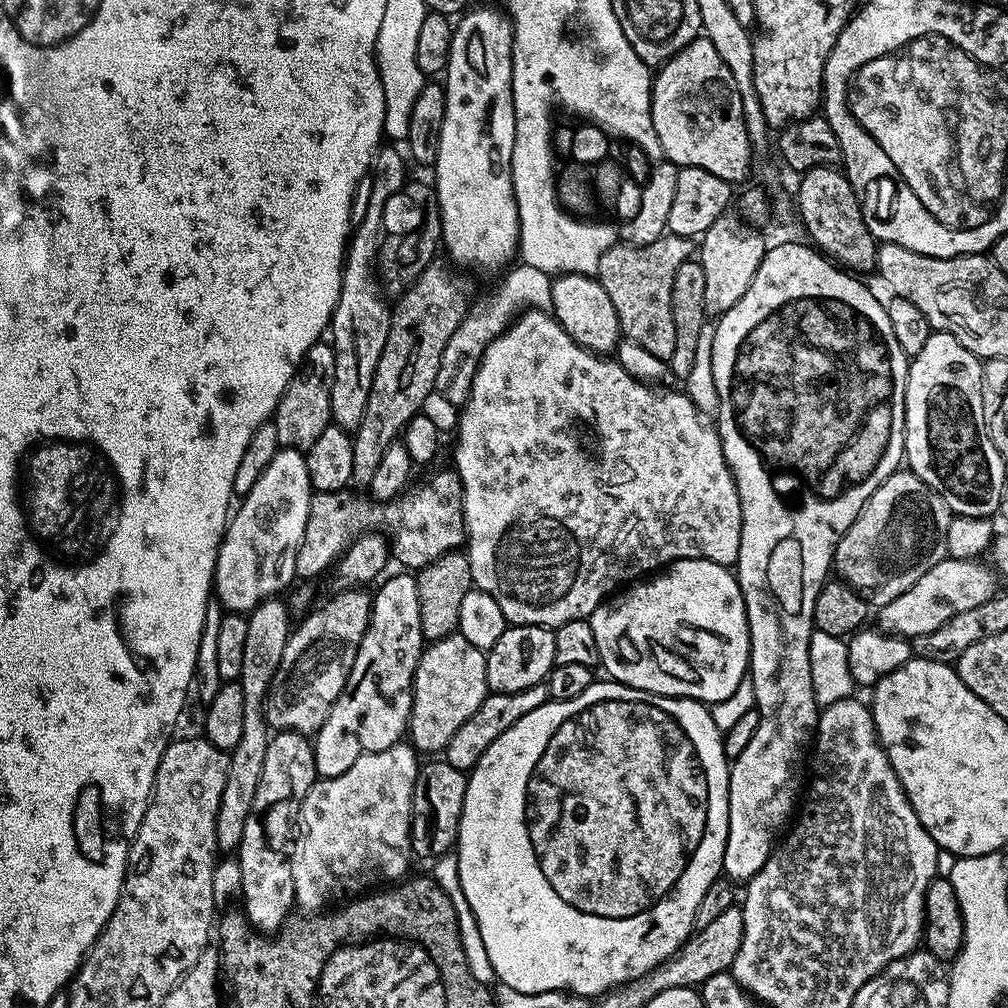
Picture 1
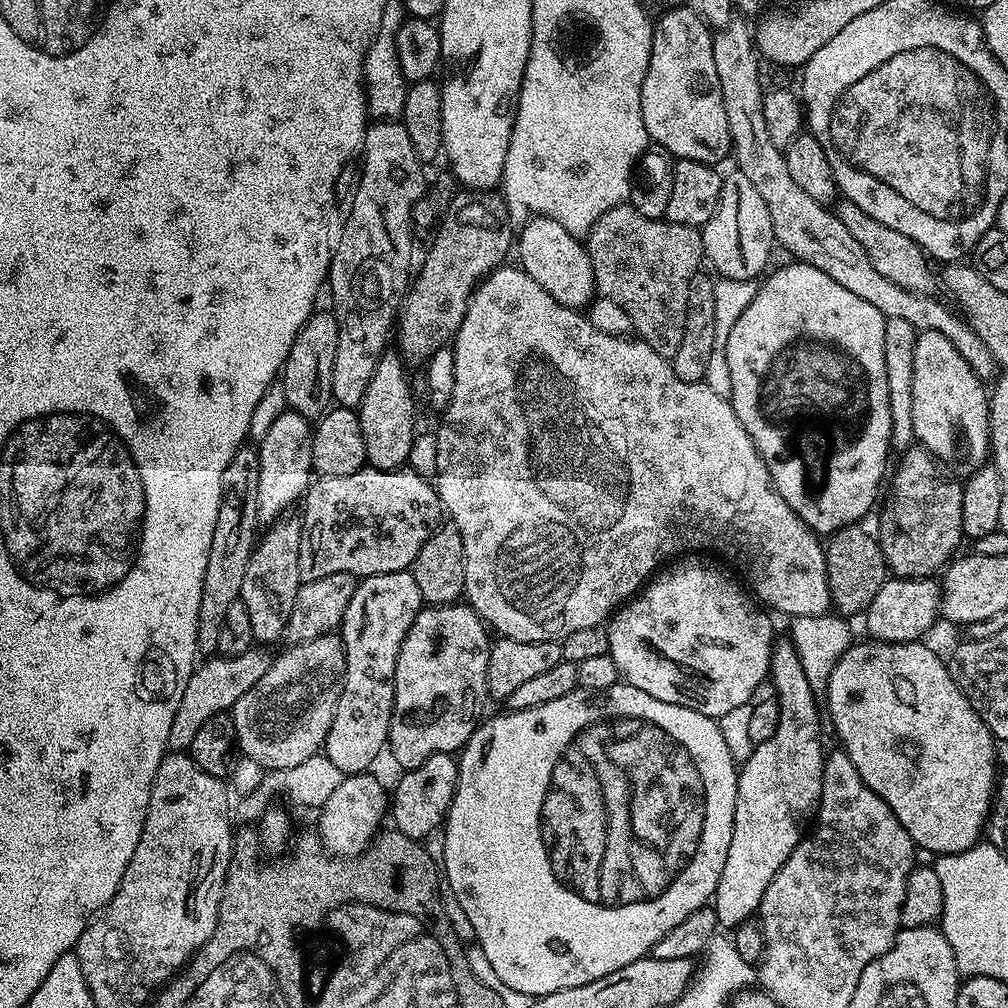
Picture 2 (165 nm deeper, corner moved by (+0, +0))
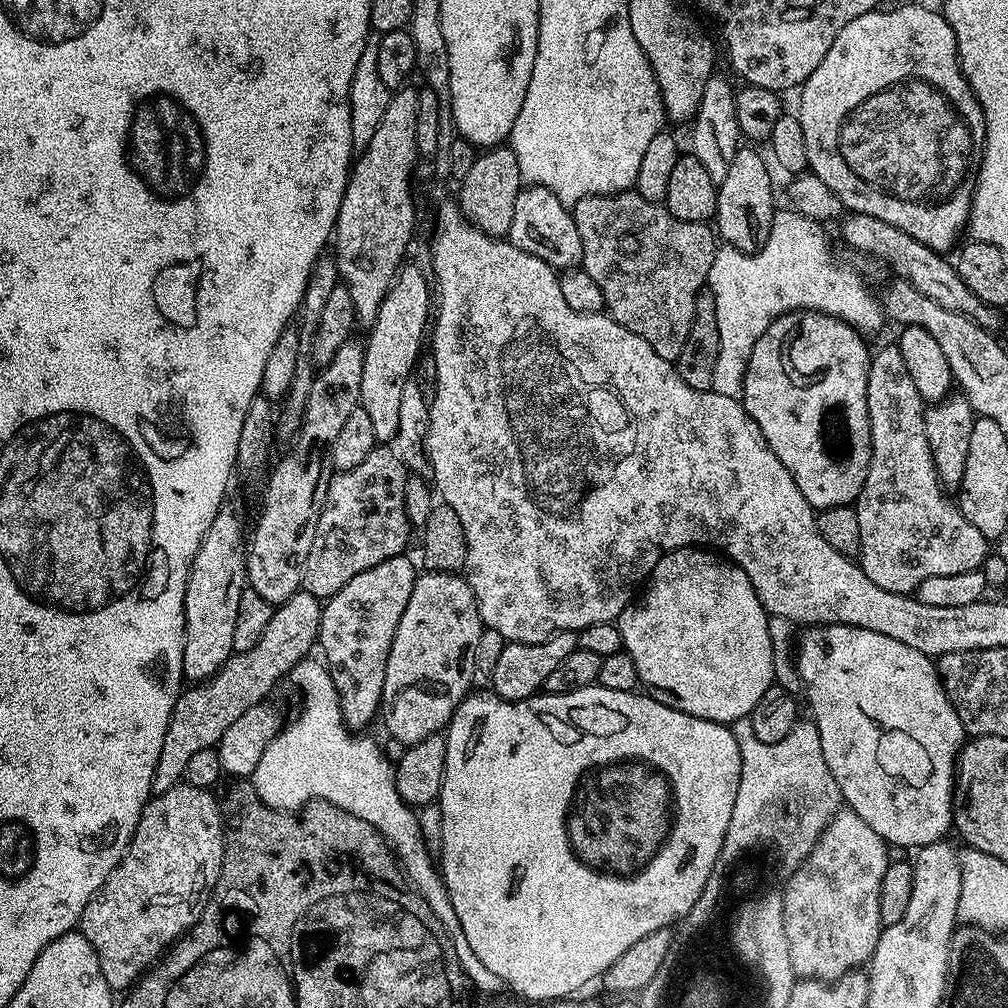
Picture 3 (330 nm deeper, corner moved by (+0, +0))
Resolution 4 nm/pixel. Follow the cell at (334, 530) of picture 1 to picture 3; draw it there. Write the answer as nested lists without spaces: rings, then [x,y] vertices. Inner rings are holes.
[[[377,446],[370,450],[366,457],[354,470],[336,472],[326,490],[326,502],[322,506],[322,514],[318,518],[318,530],[314,530],[314,543],[310,546],[310,554],[306,554],[306,562],[302,570],[300,586],[303,591],[317,596],[320,601],[338,594],[350,578],[358,578],[362,570],[370,570],[370,566],[378,566],[378,562],[386,562],[395,556],[405,555],[408,544],[410,525],[406,518],[404,491],[409,478],[408,467],[398,458],[398,454],[390,446]]]

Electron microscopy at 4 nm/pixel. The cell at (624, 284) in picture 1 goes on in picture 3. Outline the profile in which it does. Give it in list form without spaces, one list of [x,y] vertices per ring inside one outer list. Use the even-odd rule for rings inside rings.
[[[635,190],[615,192],[612,196],[587,196],[571,205],[570,211],[578,226],[578,238],[582,238],[582,271],[590,274],[602,289],[607,315],[638,334],[638,338],[646,338],[662,358],[675,362],[694,322],[694,302],[708,283],[710,266],[714,266],[717,233],[707,223],[674,218],[663,204],[646,202]]]

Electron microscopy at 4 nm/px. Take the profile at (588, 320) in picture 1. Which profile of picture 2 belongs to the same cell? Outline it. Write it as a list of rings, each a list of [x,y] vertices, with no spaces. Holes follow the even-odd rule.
[[[533,216],[518,232],[519,267],[524,269],[554,302],[567,308],[587,309],[597,295],[594,266],[590,266],[590,254],[581,237],[570,234],[566,226],[545,216]]]

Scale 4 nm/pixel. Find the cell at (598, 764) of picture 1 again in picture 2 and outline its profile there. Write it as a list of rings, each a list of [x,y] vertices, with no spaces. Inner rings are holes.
[[[623,682],[616,684],[613,688],[607,688],[605,692],[577,690],[566,694],[566,698],[554,698],[554,702],[542,702],[542,706],[530,706],[530,710],[518,710],[517,712],[504,710],[501,716],[490,716],[477,724],[474,734],[465,742],[458,756],[460,769],[458,782],[454,790],[452,805],[448,811],[448,818],[442,825],[442,833],[444,832],[442,876],[450,886],[458,906],[462,906],[462,910],[466,910],[466,918],[470,918],[475,943],[486,954],[486,962],[490,962],[490,966],[494,966],[498,978],[502,978],[502,982],[506,982],[506,986],[511,986],[513,990],[522,990],[522,994],[530,994],[533,998],[539,998],[546,994],[554,994],[558,990],[586,986],[586,982],[594,982],[598,978],[606,978],[606,974],[614,974],[614,970],[622,970],[622,966],[630,966],[630,962],[645,959],[661,938],[670,934],[670,930],[674,930],[674,926],[678,926],[678,922],[684,921],[686,914],[694,914],[694,910],[705,907],[715,897],[718,878],[722,878],[722,866],[726,866],[726,850],[730,850],[730,838],[734,830],[738,764],[732,760],[731,754],[726,748],[725,739],[722,738],[717,721],[713,717],[698,714],[698,710],[690,710],[686,706],[650,698],[650,694],[646,694],[646,690],[638,690]]]

